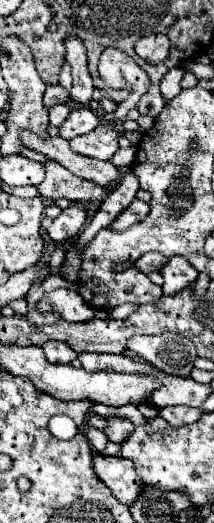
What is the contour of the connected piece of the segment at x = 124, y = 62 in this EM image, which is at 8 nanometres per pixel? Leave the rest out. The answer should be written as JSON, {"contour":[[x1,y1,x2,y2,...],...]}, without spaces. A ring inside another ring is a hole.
{"contour":[[105,48,99,58,99,78,111,88,125,88,127,84,133,86,133,94,117,106,113,112,117,120,123,120,129,110,133,110,139,98,149,90,151,82,149,76,133,62,131,56,117,48]]}

